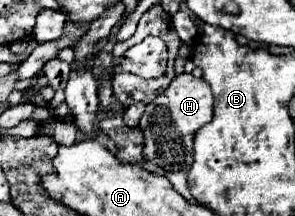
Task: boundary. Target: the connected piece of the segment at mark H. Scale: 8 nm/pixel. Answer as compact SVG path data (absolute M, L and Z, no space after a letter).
M177 74L171 84L159 94L151 104L147 104L141 116L141 128L145 134L145 158L165 170L183 170L187 172L193 164L193 134L213 118L213 92L211 86L203 78L195 78L193 74Z

